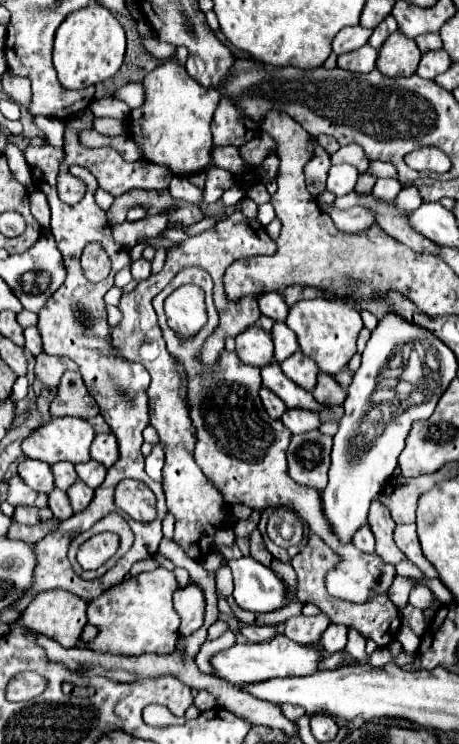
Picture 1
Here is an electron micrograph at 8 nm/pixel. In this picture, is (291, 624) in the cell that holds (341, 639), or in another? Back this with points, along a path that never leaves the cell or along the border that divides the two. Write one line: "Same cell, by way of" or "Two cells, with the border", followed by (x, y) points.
Two cells, with the border (318, 645), (321, 636), (323, 635), (323, 632), (325, 632), (325, 630), (332, 623)

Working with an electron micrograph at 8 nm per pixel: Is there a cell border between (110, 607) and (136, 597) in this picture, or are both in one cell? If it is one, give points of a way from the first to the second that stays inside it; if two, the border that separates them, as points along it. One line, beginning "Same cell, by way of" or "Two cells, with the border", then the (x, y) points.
Same cell, by way of (122, 602)

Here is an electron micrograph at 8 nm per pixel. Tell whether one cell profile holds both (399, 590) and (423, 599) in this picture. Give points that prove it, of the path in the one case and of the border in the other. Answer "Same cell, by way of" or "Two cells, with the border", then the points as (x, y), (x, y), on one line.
Two cells, with the border (409, 604), (409, 594), (411, 593), (411, 590), (415, 587), (416, 584)

